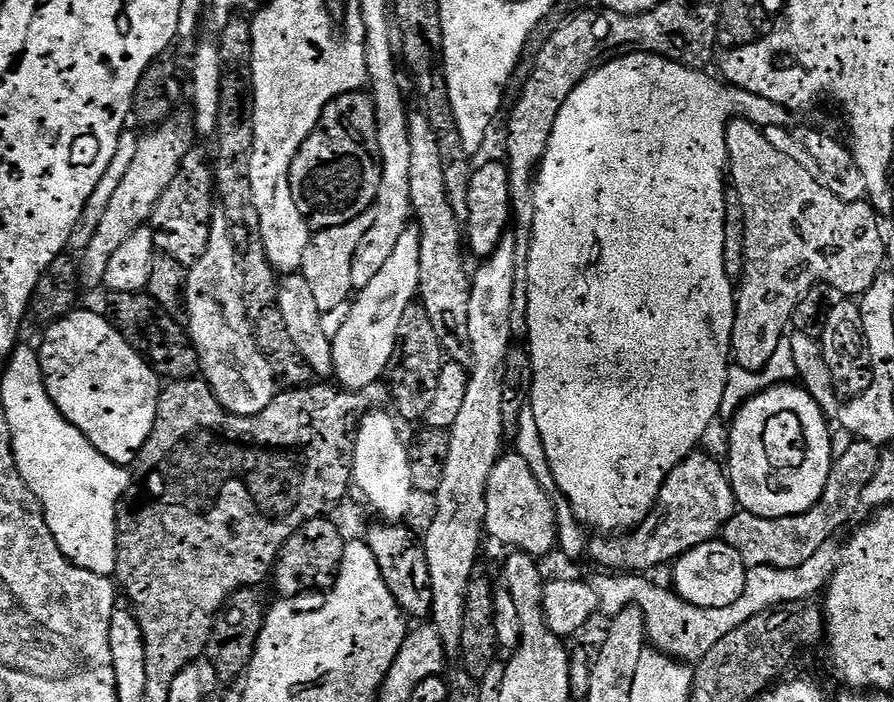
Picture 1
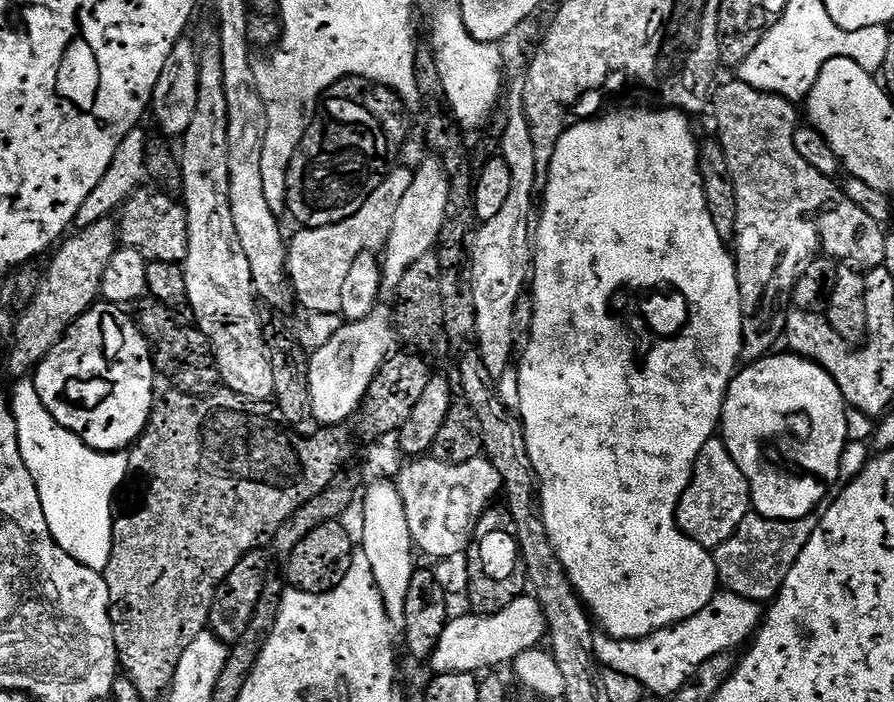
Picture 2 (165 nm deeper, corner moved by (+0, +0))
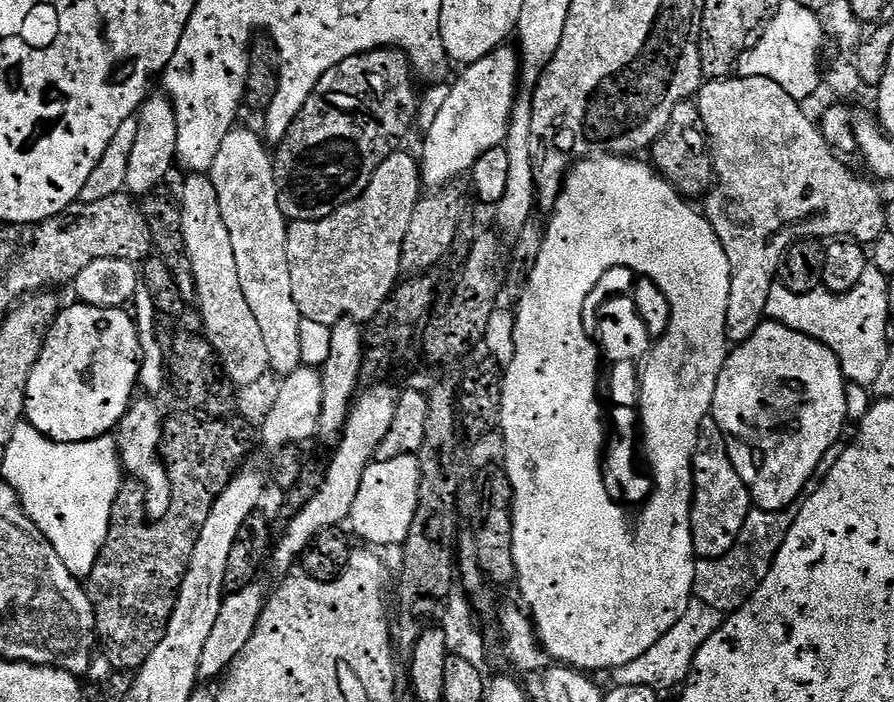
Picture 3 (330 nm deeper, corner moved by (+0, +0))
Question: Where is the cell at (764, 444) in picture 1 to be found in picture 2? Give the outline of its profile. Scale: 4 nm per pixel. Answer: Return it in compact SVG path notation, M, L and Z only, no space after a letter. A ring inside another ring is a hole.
M791 350L776 355L751 361L744 366L748 368L741 367L733 376L724 396L718 428L721 433L724 431L723 442L746 478L755 515L765 516L767 520L803 520L811 517L816 507L821 507L830 476L841 471L840 459L848 440L844 429L846 403L834 378L822 365Z

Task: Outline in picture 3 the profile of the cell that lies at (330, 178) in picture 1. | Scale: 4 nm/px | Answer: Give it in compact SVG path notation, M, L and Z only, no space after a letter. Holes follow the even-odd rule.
M376 48L372 52L363 52L357 56L346 58L342 62L338 62L333 68L328 69L328 73L318 83L312 85L312 93L310 94L310 98L306 98L306 106L302 106L302 110L298 114L296 121L290 126L286 138L280 141L274 152L276 185L278 186L280 209L284 211L285 217L289 221L321 220L330 214L334 214L334 210L338 210L342 206L354 202L364 193L366 186L370 186L370 178L374 178L378 166L382 166L382 162L386 162L386 158L390 158L390 154L397 151L403 145L400 143L403 142L404 135L411 130L412 119L415 116L417 119L418 92L416 96L416 88L412 85L412 80L414 81L414 73L411 64L408 63L408 55L401 52L398 48Z

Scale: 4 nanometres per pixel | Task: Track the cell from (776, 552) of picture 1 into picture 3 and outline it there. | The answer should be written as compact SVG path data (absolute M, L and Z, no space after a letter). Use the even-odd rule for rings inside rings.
M753 510L748 513L734 546L725 556L713 560L697 559L692 587L695 599L721 614L731 614L742 607L766 578L768 569L782 546L784 532L780 528L779 519L781 517L775 512Z

